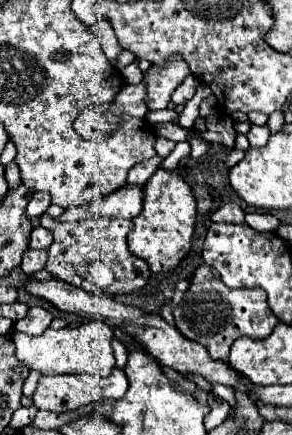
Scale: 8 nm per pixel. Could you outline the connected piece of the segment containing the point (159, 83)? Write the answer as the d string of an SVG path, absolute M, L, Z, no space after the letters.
M173 58L173 62L165 68L157 68L151 66L149 72L143 74L143 80L147 80L149 88L147 88L147 98L145 104L149 110L159 110L159 108L167 108L171 94L175 92L175 88L183 82L183 78L189 74L187 64L181 58Z

